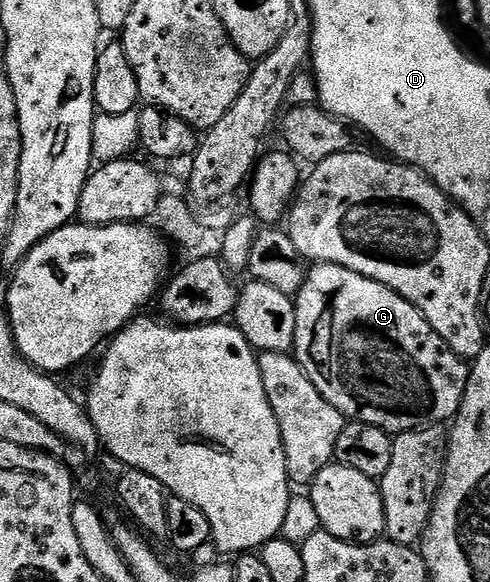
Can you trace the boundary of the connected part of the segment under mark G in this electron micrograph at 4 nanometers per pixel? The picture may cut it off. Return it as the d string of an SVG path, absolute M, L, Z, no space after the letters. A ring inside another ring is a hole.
M316 263L307 268L304 283L300 286L300 292L294 296L294 302L296 328L294 329L292 351L296 363L306 373L306 377L310 377L310 381L314 381L314 389L318 389L318 393L322 393L322 397L326 397L326 401L330 401L330 405L334 405L334 409L341 411L345 420L369 423L375 427L381 427L383 431L399 433L414 431L425 425L444 425L456 418L458 409L464 400L464 390L468 384L469 364L452 352L450 345L446 345L446 341L442 341L442 337L438 337L438 333L429 325L426 317L422 317L420 310L410 301L406 301L396 291L392 291L378 281L374 281L370 277L362 277L362 273L354 273L342 265L333 263Z

